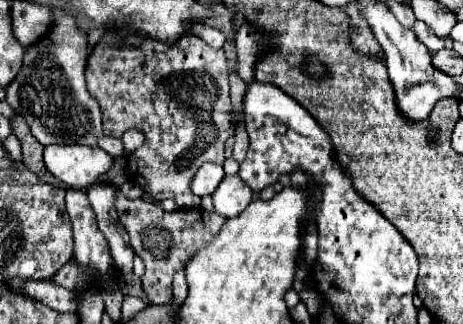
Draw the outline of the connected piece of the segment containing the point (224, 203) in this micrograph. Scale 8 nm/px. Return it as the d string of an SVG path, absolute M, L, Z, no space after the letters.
M239 174L225 176L223 182L217 186L217 190L213 192L215 212L221 214L223 218L239 216L251 202L251 198L253 190L239 178Z

